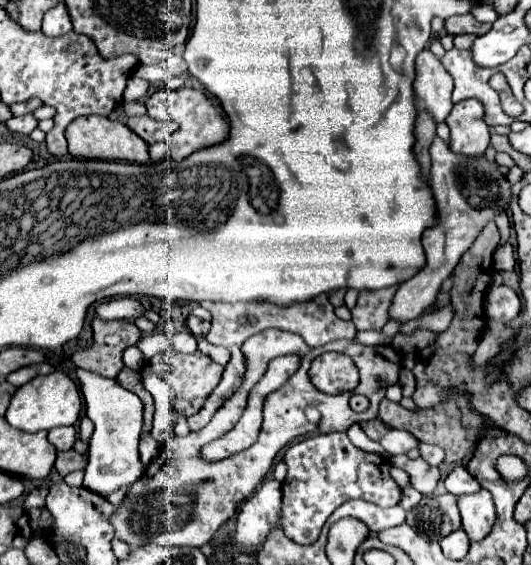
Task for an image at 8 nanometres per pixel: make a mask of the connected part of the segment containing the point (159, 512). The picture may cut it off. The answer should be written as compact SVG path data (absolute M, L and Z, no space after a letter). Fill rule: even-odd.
M265 329L253 335L251 339L245 341L243 353L247 359L247 373L239 391L235 391L235 395L223 403L223 407L213 415L207 427L203 427L197 433L193 431L187 437L171 439L163 447L161 455L147 467L147 473L131 485L127 497L111 517L117 539L123 539L131 547L145 545L145 543L157 543L163 547L173 547L173 545L203 547L205 543L209 543L213 533L231 515L235 515L237 507L257 489L257 485L271 469L271 463L283 445L307 433L347 431L353 423L375 419L379 411L379 403L385 397L385 387L397 383L397 373L403 365L401 355L395 353L389 345L381 345L379 349L379 347L367 347L355 343L355 339L339 339L323 347L311 349L299 335L285 333L279 329ZM325 351L339 351L353 359L361 375L361 381L355 387L355 391L341 393L341 395L327 395L313 387L313 383L307 377L307 371L311 367L311 361ZM283 355L299 355L301 365L299 371L295 371L295 375L291 375L291 379L287 379L287 383L281 389L267 395L263 403L263 425L261 425L259 441L253 447L229 459L217 463L205 463L197 455L199 447L233 429L233 425L241 419L241 411L247 405L251 387L259 383L259 379L265 375L269 361ZM353 393L361 393L371 401L371 407L365 413L355 413L349 407L349 399ZM311 411L317 411L317 423L313 417L309 417Z

